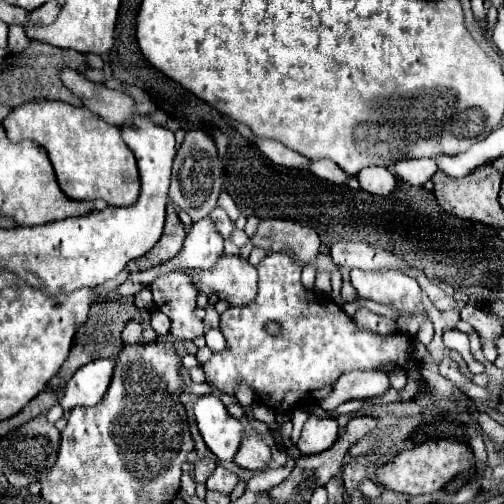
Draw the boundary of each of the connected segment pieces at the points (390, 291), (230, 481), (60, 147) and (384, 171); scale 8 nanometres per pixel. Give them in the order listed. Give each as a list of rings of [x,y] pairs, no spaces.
[[[352,270],[350,272],[350,280],[352,280],[352,286],[356,288],[358,296],[362,300],[372,300],[372,302],[378,302],[378,304],[386,304],[390,308],[394,308],[400,316],[396,318],[396,326],[398,326],[398,332],[406,334],[406,336],[416,336],[418,328],[424,324],[424,316],[422,312],[416,308],[422,304],[422,290],[418,286],[418,282],[402,272],[364,272],[364,270]]]
[[[216,466],[214,474],[206,482],[206,488],[222,492],[222,494],[230,494],[236,484],[238,484],[238,476],[234,472],[226,470],[224,466]]]
[[[38,100],[14,108],[2,124],[12,142],[34,140],[46,150],[58,184],[68,198],[102,198],[110,206],[132,206],[138,200],[140,176],[132,150],[124,144],[120,130],[92,114],[92,110],[56,100]]]
[[[368,166],[356,174],[362,188],[376,196],[390,196],[396,190],[396,176],[386,166]]]

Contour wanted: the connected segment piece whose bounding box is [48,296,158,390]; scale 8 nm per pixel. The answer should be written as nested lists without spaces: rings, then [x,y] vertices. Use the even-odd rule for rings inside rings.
[[[126,296],[124,300],[98,300],[90,306],[90,312],[88,312],[88,320],[82,324],[82,328],[78,328],[76,336],[74,336],[74,344],[72,344],[72,350],[70,350],[70,356],[68,360],[62,364],[62,368],[58,370],[58,374],[54,376],[54,380],[48,384],[52,390],[62,390],[64,384],[68,382],[68,378],[84,364],[96,360],[96,358],[114,358],[120,348],[122,348],[122,340],[120,340],[120,334],[124,330],[124,326],[130,322],[130,320],[136,320],[142,324],[144,328],[144,342],[154,342],[158,338],[158,334],[154,332],[154,328],[150,326],[150,312],[148,310],[140,310],[134,306],[134,296]]]

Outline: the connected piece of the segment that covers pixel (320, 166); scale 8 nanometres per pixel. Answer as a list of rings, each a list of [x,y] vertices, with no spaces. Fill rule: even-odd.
[[[316,160],[314,164],[310,164],[310,172],[322,180],[328,180],[334,184],[346,184],[350,180],[350,174],[344,172],[338,164],[334,164],[330,160]]]

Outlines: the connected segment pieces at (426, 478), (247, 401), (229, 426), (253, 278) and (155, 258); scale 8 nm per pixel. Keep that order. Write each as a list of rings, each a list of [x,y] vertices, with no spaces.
[[[442,438],[438,442],[426,440],[420,446],[402,450],[392,462],[388,462],[376,470],[376,478],[386,490],[408,494],[408,496],[420,496],[420,494],[432,494],[432,492],[442,490],[454,476],[458,476],[470,468],[476,468],[474,452],[466,444],[462,444],[454,438]]]
[[[241,382],[237,383],[235,397],[244,407],[250,406],[255,402],[255,394],[253,390]]]
[[[208,394],[194,402],[194,416],[206,446],[220,462],[232,462],[246,432],[240,420],[228,414],[220,396]]]
[[[224,254],[218,260],[216,268],[208,272],[196,272],[196,270],[184,270],[184,272],[190,274],[198,290],[206,292],[208,296],[214,292],[220,300],[226,300],[232,306],[244,306],[256,298],[258,290],[256,268],[248,260],[242,260],[240,256]]]
[[[170,202],[166,206],[166,226],[164,226],[164,232],[162,232],[162,238],[158,240],[158,244],[148,252],[144,254],[142,258],[136,258],[132,262],[128,262],[128,270],[130,272],[136,272],[136,270],[148,270],[148,268],[154,268],[170,258],[174,258],[180,248],[182,248],[182,242],[184,242],[184,226],[176,214],[176,208],[174,204]]]

